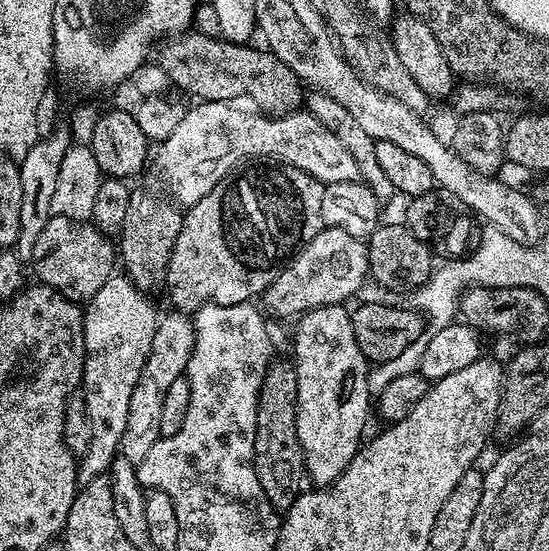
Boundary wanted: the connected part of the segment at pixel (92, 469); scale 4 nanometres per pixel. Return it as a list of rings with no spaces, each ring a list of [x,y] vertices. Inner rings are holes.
[[[114,275],[95,291],[95,295],[84,306],[83,312],[83,347],[85,362],[81,385],[85,394],[85,413],[89,417],[91,443],[87,451],[80,454],[77,467],[77,480],[81,485],[91,483],[91,479],[104,477],[118,457],[123,439],[123,431],[127,431],[127,410],[131,407],[131,391],[135,391],[135,383],[139,383],[139,375],[143,375],[143,367],[147,363],[147,355],[151,355],[151,339],[155,339],[155,327],[159,320],[159,312],[152,305],[150,298],[136,289],[124,275]]]

